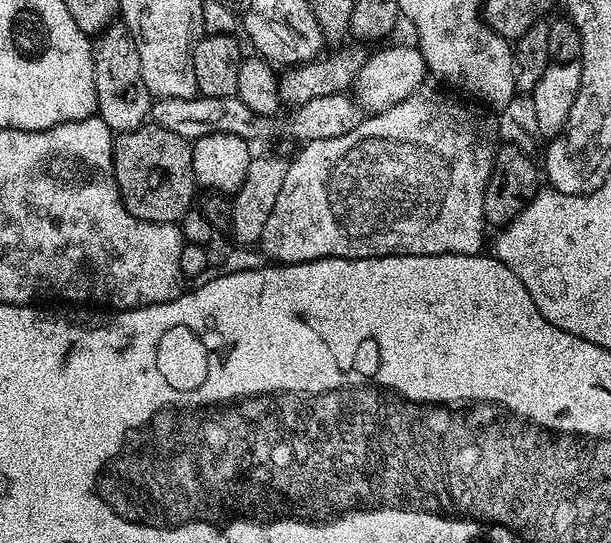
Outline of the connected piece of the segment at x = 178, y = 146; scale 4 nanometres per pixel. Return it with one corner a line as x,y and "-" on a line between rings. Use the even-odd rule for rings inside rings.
142,125
133,131
123,131
114,139
117,140
111,150
111,174
126,209
143,221
180,224
189,206
192,203
194,206
199,191
191,169
192,142
182,141
179,133
171,133
171,129
156,125

